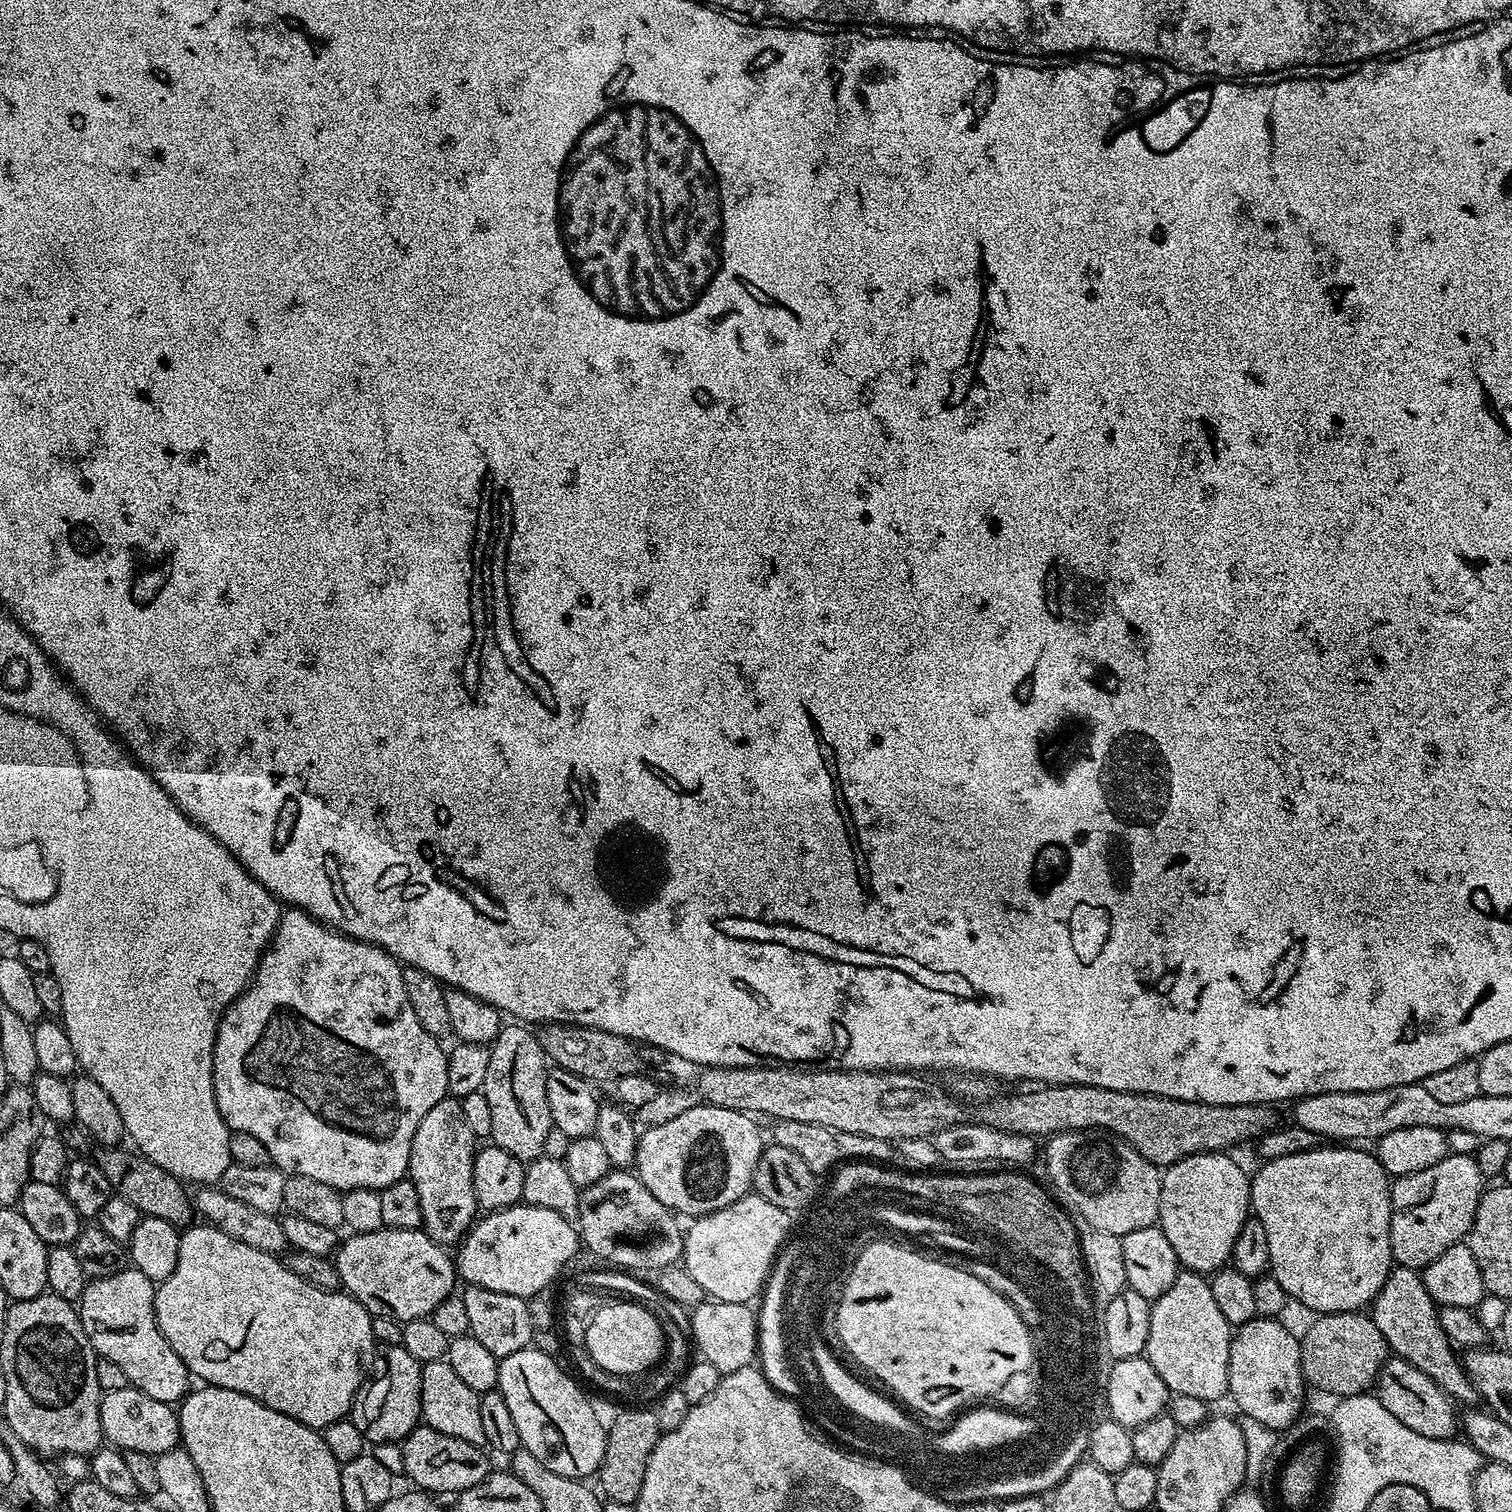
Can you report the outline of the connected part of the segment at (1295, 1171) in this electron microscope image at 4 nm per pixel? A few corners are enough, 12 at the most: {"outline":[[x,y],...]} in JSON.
{"outline":[[1371,1151],[1261,1163],[1270,1274],[1312,1314],[1359,1312],[1394,1267]]}

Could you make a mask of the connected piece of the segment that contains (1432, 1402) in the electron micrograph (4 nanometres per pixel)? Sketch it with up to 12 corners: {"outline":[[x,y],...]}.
{"outline":[[1389,1358],[1374,1394],[1414,1434],[1446,1440],[1458,1420],[1412,1364]]}

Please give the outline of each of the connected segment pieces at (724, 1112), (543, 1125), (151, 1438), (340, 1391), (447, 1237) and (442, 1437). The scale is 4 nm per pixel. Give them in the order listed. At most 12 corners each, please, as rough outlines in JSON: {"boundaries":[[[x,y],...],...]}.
{"boundaries":[[[700,1104],[639,1133],[635,1171],[681,1217],[749,1195],[766,1147]],[[505,1023],[482,1089],[490,1140],[544,1155],[553,1128],[537,1033]],[[131,1386],[101,1395],[105,1441],[155,1458],[177,1409]],[[183,1229],[156,1321],[205,1385],[345,1419],[373,1313]],[[459,1099],[410,1146],[423,1231],[455,1245],[477,1219],[477,1141]],[[417,1426],[402,1442],[404,1476],[459,1494],[490,1475],[481,1445]]]}

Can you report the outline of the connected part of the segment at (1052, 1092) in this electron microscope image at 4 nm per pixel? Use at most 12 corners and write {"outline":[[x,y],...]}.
{"outline":[[1085,1084],[985,1103],[1019,1136],[1099,1130],[1153,1166],[1277,1127],[1267,1104]]}

